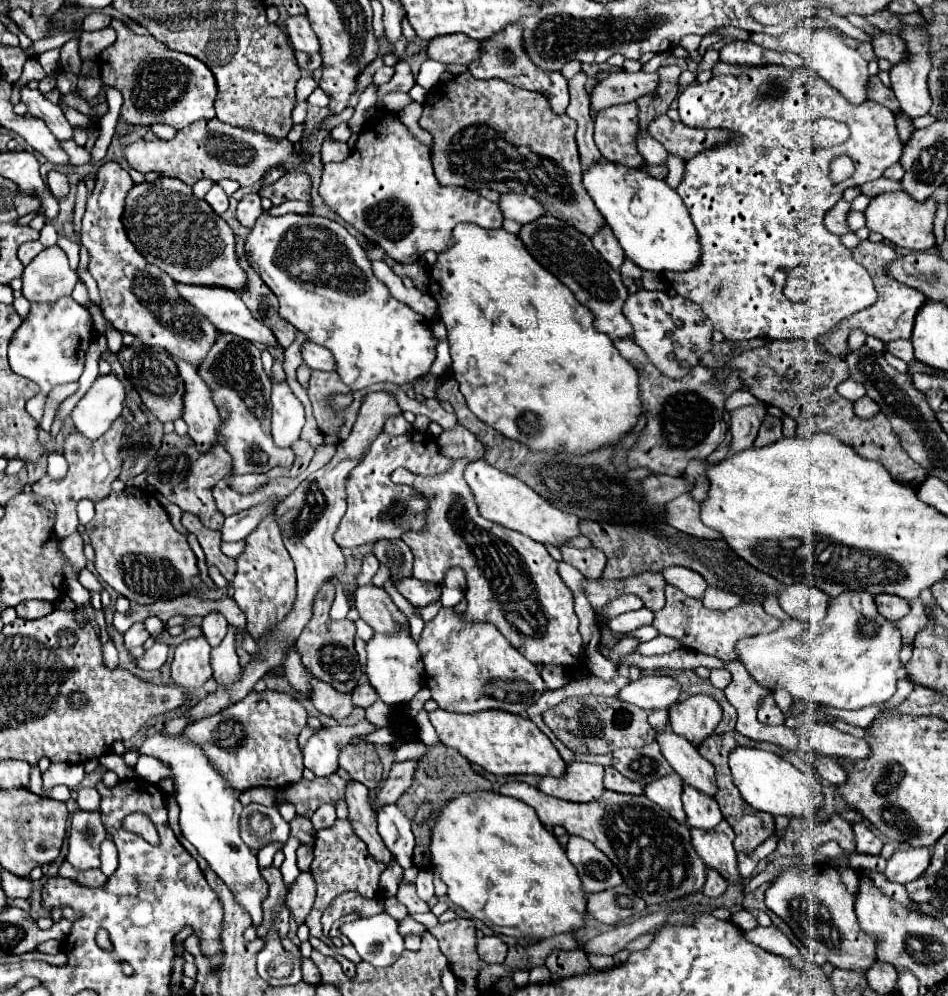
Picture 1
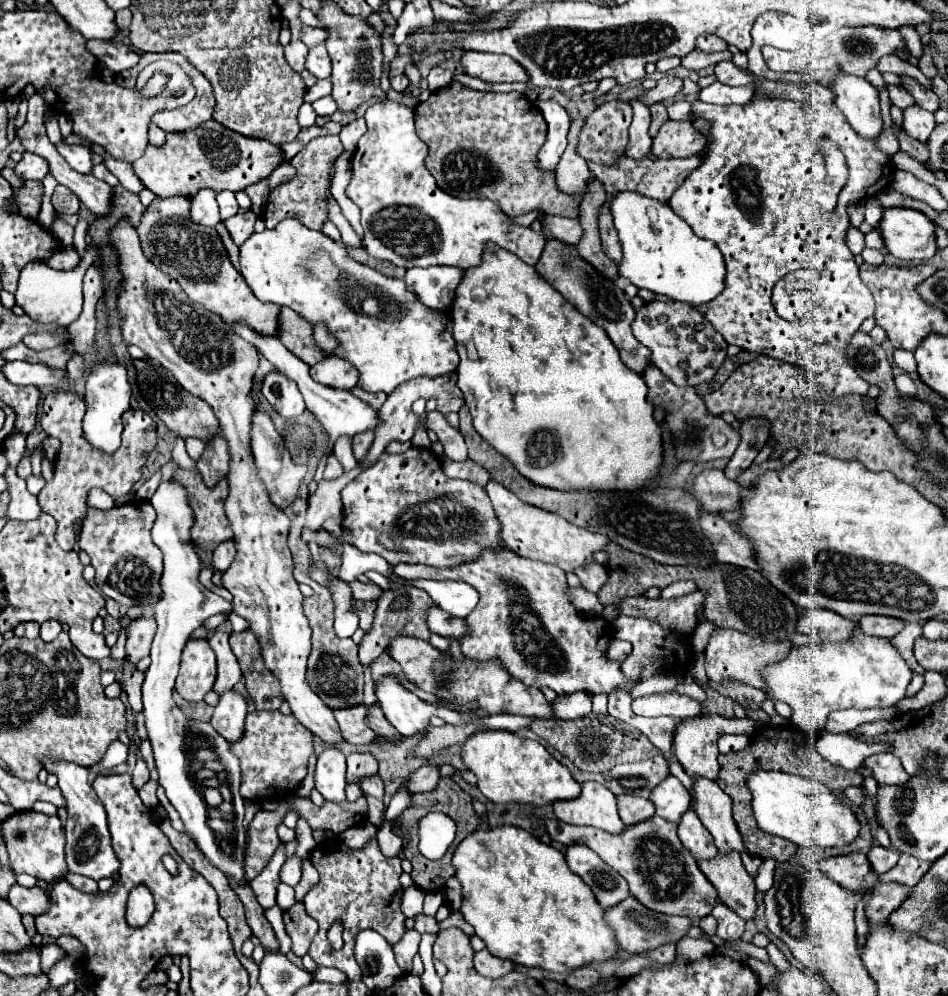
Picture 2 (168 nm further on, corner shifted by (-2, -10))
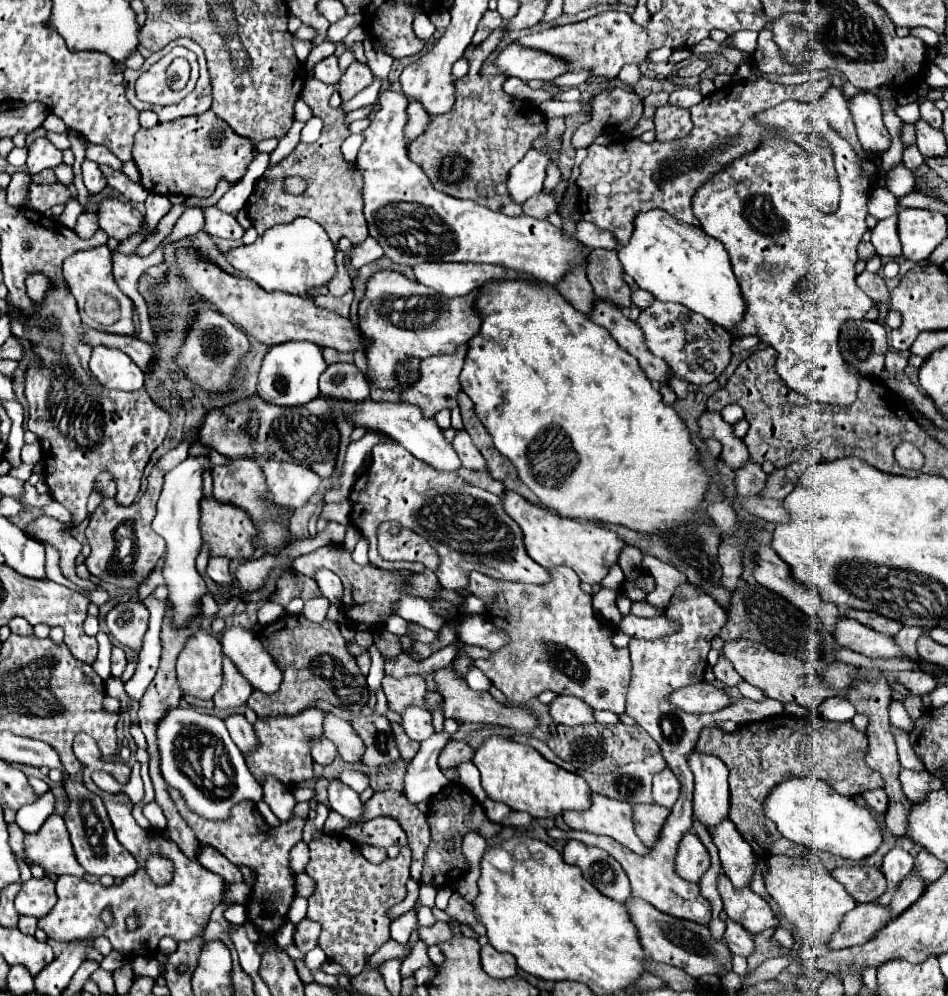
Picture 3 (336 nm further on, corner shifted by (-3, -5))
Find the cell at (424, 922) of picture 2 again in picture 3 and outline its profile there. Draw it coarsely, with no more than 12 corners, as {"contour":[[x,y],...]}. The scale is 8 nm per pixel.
{"contour":[[447,922],[419,926],[419,938],[431,946],[451,938]]}

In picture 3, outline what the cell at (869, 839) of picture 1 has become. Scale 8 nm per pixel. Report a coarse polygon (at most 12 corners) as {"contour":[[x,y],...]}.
{"contour":[[895,846],[885,854],[881,872],[897,884],[909,874],[913,856]]}

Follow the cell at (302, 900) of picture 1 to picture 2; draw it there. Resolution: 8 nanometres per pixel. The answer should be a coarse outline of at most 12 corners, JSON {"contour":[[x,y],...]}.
{"contour":[[302,901],[284,911],[292,953],[308,953],[318,923],[304,911]]}

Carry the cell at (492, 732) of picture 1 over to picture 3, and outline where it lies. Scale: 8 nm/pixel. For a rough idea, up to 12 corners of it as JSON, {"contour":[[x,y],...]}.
{"contour":[[505,736],[473,756],[491,800],[533,818],[585,810],[579,774]]}

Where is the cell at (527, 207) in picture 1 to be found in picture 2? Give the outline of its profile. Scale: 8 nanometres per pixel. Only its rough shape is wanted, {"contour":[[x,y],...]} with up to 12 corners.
{"contour":[[560,215],[548,217],[554,239],[578,245],[584,229],[580,221]]}

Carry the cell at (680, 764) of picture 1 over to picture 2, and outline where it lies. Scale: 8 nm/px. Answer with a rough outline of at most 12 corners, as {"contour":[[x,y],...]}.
{"contour":[[694,781],[694,811],[718,853],[744,853],[732,799]]}

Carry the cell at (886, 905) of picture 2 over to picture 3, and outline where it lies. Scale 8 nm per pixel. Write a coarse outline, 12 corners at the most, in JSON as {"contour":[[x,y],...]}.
{"contour":[[857,904],[843,916],[831,948],[869,942],[891,920],[891,908]]}

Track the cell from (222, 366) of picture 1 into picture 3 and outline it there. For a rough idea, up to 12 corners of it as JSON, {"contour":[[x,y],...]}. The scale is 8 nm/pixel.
{"contour":[[267,458],[263,472],[273,500],[303,506],[321,484],[313,470]]}

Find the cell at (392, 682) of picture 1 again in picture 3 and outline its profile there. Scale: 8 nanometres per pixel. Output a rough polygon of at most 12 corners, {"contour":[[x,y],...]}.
{"contour":[[405,706],[401,726],[417,742],[435,730],[431,712],[421,706]]}

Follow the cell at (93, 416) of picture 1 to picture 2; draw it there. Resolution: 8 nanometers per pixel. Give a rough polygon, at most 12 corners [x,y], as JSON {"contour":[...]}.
{"contour":[[120,363],[86,377],[86,441],[116,451],[132,385]]}

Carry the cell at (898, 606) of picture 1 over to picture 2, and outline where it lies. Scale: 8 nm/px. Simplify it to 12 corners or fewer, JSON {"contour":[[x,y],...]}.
{"contour":[[864,615],[858,621],[866,635],[892,639],[904,621],[882,615]]}

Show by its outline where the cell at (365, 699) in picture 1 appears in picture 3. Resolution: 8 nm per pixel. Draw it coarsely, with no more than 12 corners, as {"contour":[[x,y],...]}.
{"contour":[[391,724],[393,736],[405,760],[417,754],[419,744],[407,738],[399,724]]}

